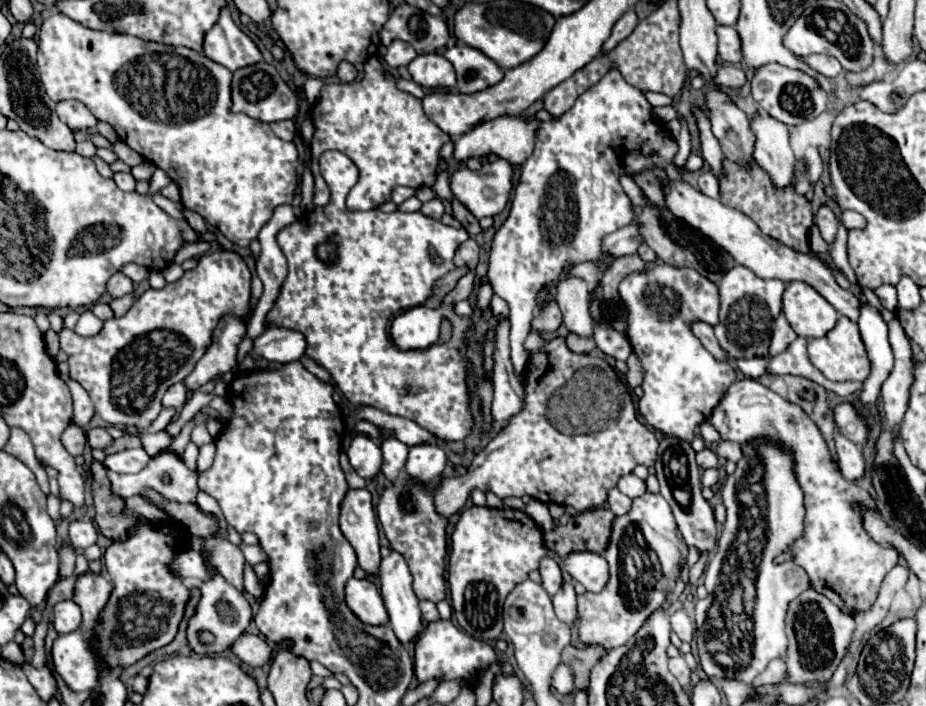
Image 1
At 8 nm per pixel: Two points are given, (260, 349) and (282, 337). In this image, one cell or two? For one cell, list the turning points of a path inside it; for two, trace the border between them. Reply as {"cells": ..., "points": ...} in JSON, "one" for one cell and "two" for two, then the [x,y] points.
{"cells":"one","points":[[260,343]]}

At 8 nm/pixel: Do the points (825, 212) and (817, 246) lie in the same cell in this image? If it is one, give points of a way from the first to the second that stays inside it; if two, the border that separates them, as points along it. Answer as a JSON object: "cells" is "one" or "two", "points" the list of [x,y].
{"cells":"two","points":[[815,223],[816,226],[819,228],[822,238],[830,245]]}

